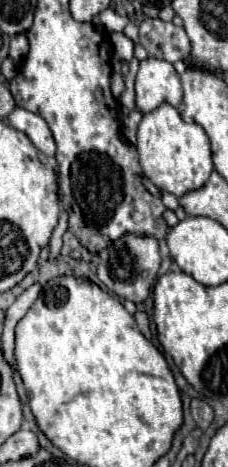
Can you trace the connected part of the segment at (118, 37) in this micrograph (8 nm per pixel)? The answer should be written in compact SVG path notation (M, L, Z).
M121 32L113 34L111 42L113 42L113 58L117 58L117 60L133 58L133 42L125 34L121 34Z

